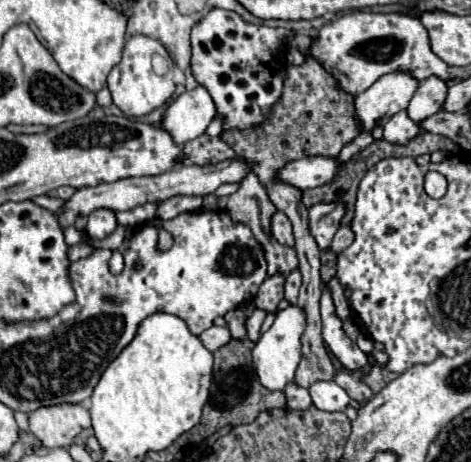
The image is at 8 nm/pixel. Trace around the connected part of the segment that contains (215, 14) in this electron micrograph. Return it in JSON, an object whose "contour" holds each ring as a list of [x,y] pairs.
{"contour":[[[220,8],[208,10],[208,14],[192,26],[192,74],[196,82],[212,94],[216,116],[222,118],[222,132],[262,126],[270,118],[272,106],[284,90],[284,54],[290,34],[292,30],[286,28],[244,22],[236,12]]]}

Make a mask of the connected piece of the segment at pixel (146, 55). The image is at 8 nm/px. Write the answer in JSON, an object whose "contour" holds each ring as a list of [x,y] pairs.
{"contour":[[[132,36],[128,38],[126,46],[124,46],[124,54],[122,54],[122,60],[112,68],[112,72],[108,74],[108,88],[112,92],[112,98],[114,98],[114,104],[130,118],[138,118],[138,116],[144,116],[148,112],[152,112],[154,108],[162,106],[176,90],[176,84],[172,82],[172,76],[170,74],[164,74],[164,76],[158,76],[154,70],[152,70],[152,54],[162,54],[166,58],[168,52],[166,48],[154,40],[154,38],[148,38],[148,36]]]}

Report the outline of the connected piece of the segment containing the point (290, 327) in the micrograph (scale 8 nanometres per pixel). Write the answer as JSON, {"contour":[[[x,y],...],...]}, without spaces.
{"contour":[[[290,304],[288,308],[276,312],[276,320],[270,326],[270,330],[264,332],[260,336],[260,340],[256,342],[256,346],[252,350],[252,360],[254,360],[256,374],[264,388],[282,390],[286,384],[290,384],[294,380],[294,372],[300,362],[300,338],[302,338],[304,326],[306,326],[304,310],[300,306]]]}

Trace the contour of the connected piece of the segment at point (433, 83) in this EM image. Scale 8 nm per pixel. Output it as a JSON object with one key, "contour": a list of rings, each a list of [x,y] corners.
{"contour":[[[426,78],[420,82],[414,98],[408,106],[408,116],[420,124],[424,118],[436,114],[444,106],[444,98],[448,94],[446,82],[440,82],[440,78]]]}

